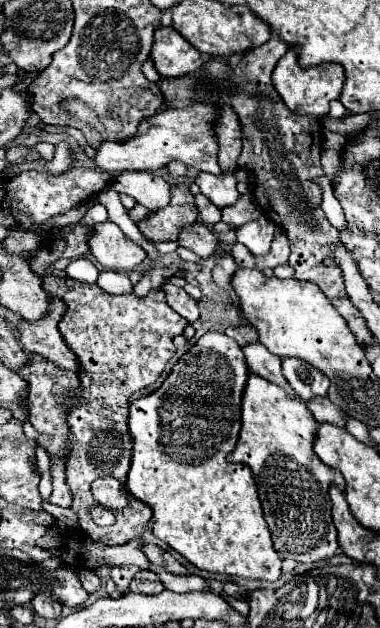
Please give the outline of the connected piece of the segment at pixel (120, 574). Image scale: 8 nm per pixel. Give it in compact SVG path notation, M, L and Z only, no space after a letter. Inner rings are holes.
M121 565L121 567L113 567L113 569L111 569L111 579L117 583L117 591L121 591L121 593L129 591L131 577L133 577L137 571L141 571L141 569L137 569L135 565Z

